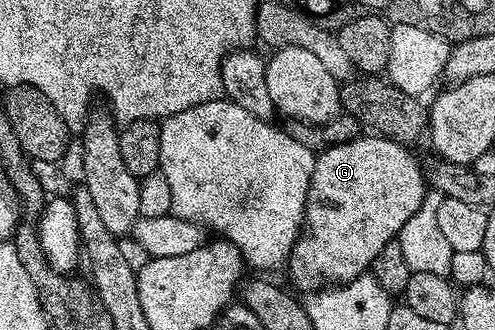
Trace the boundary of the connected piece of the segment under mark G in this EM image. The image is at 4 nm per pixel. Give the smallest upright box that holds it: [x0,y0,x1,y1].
[289,133,429,291]

